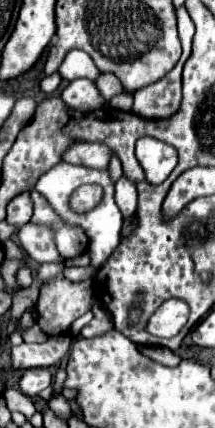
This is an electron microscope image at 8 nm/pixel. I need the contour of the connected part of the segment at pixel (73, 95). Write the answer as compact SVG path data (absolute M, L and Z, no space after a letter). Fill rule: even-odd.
M85 78L69 82L65 86L65 90L61 92L61 98L67 106L71 106L75 110L81 110L81 112L93 112L93 110L105 106L105 98L97 90L95 82L85 80Z

